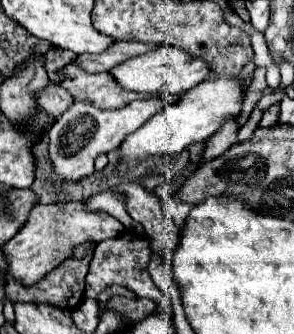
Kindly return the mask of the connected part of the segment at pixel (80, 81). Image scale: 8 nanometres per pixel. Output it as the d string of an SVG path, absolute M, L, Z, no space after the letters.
M67 65L63 71L65 79L61 85L75 97L91 101L99 109L117 109L125 107L135 99L149 99L155 95L123 91L117 81L113 81L111 73L87 73L77 65Z

